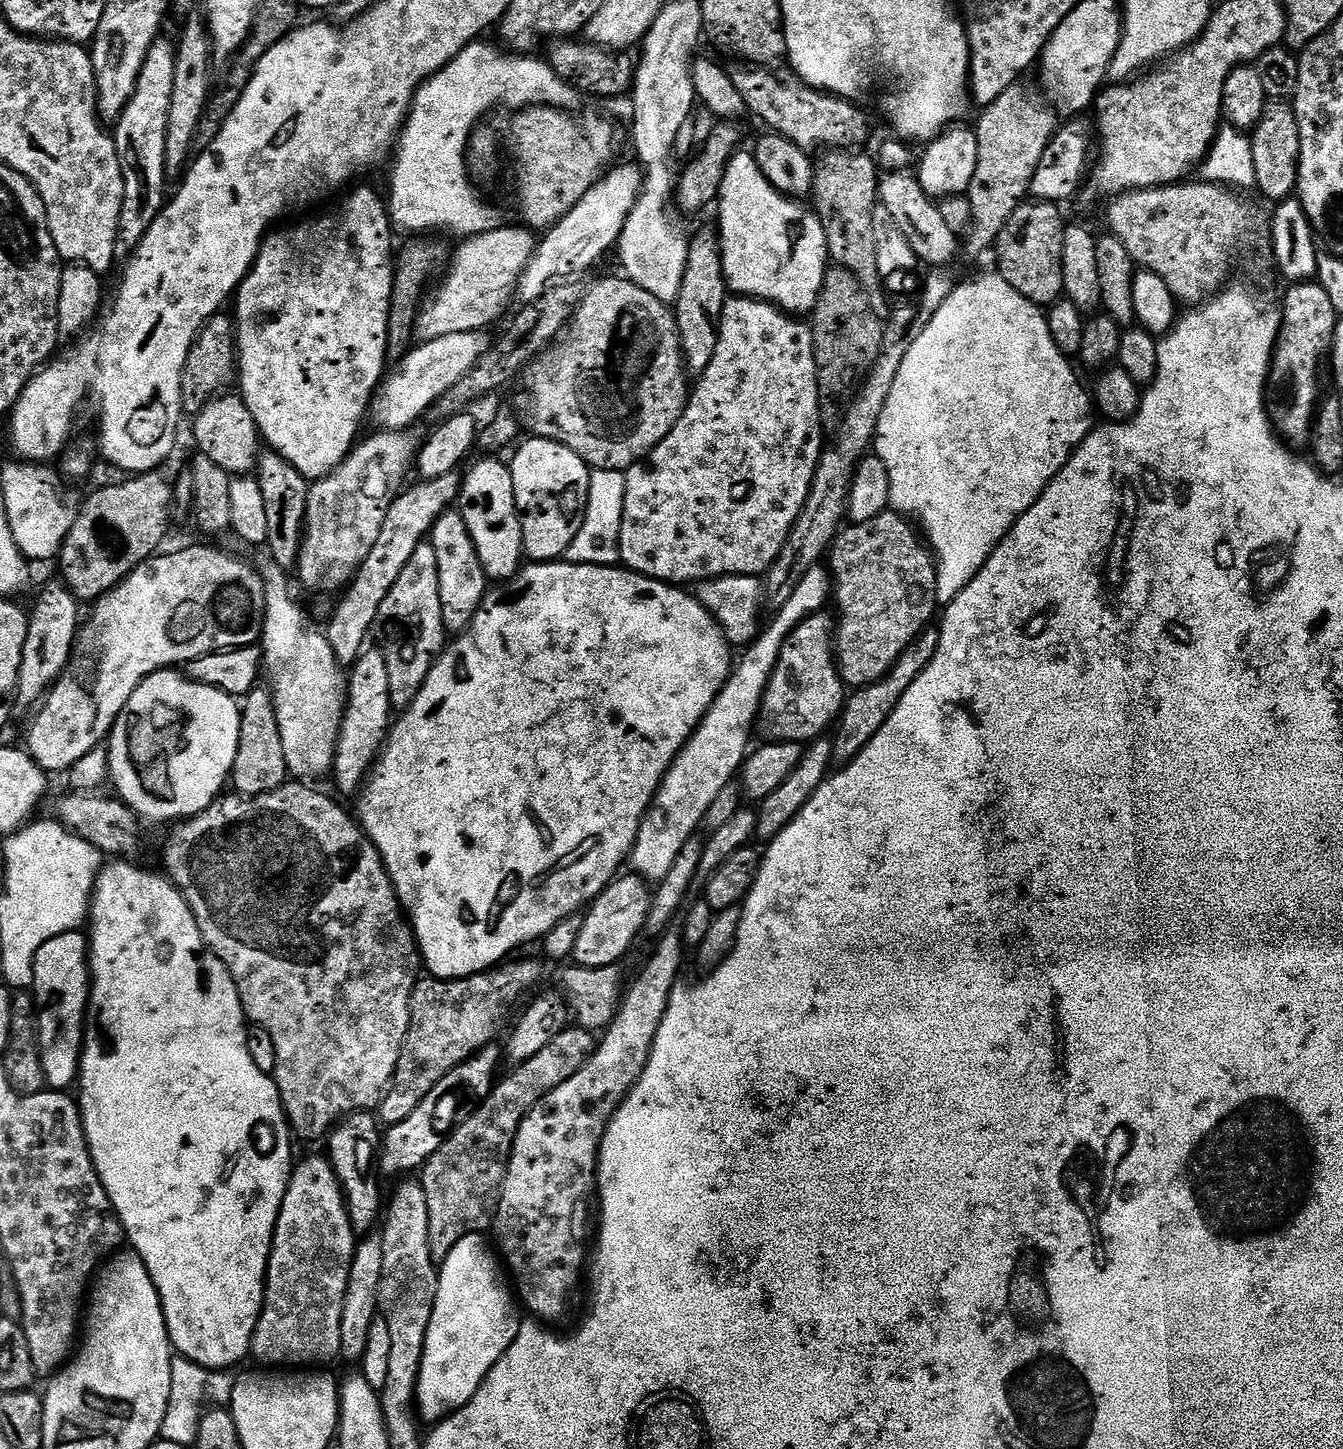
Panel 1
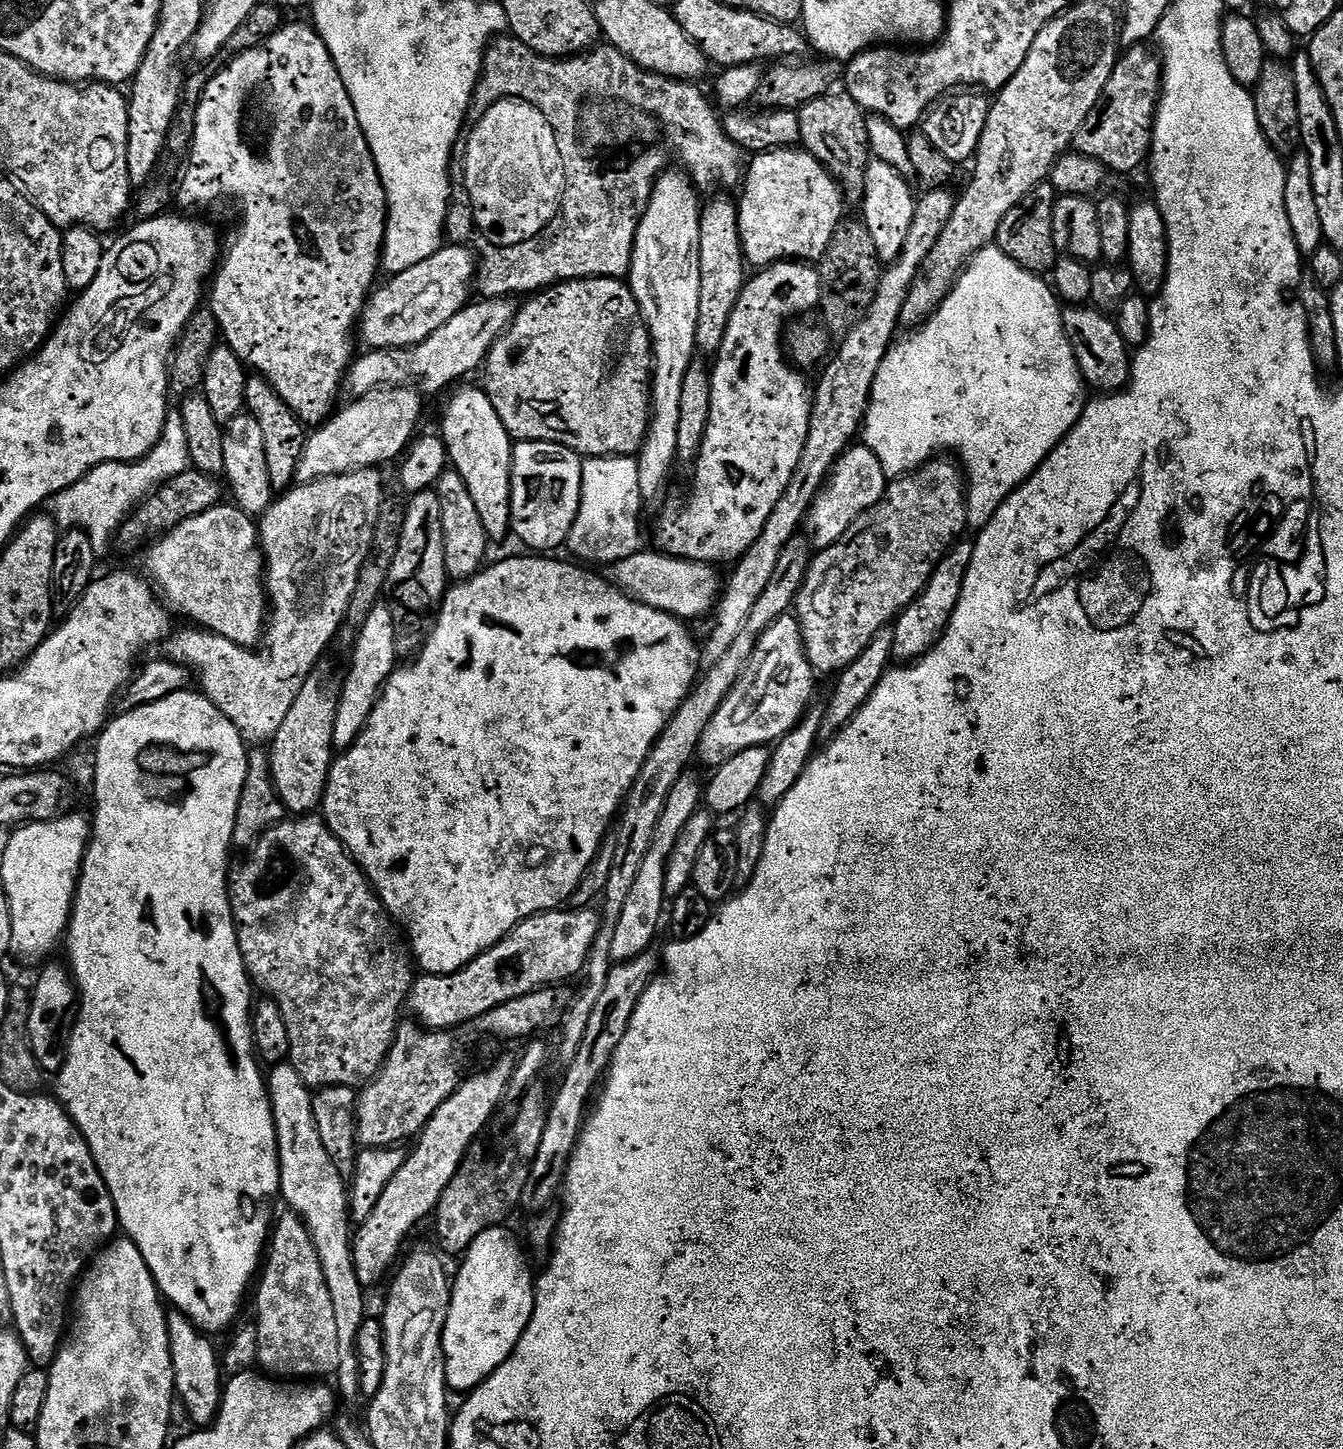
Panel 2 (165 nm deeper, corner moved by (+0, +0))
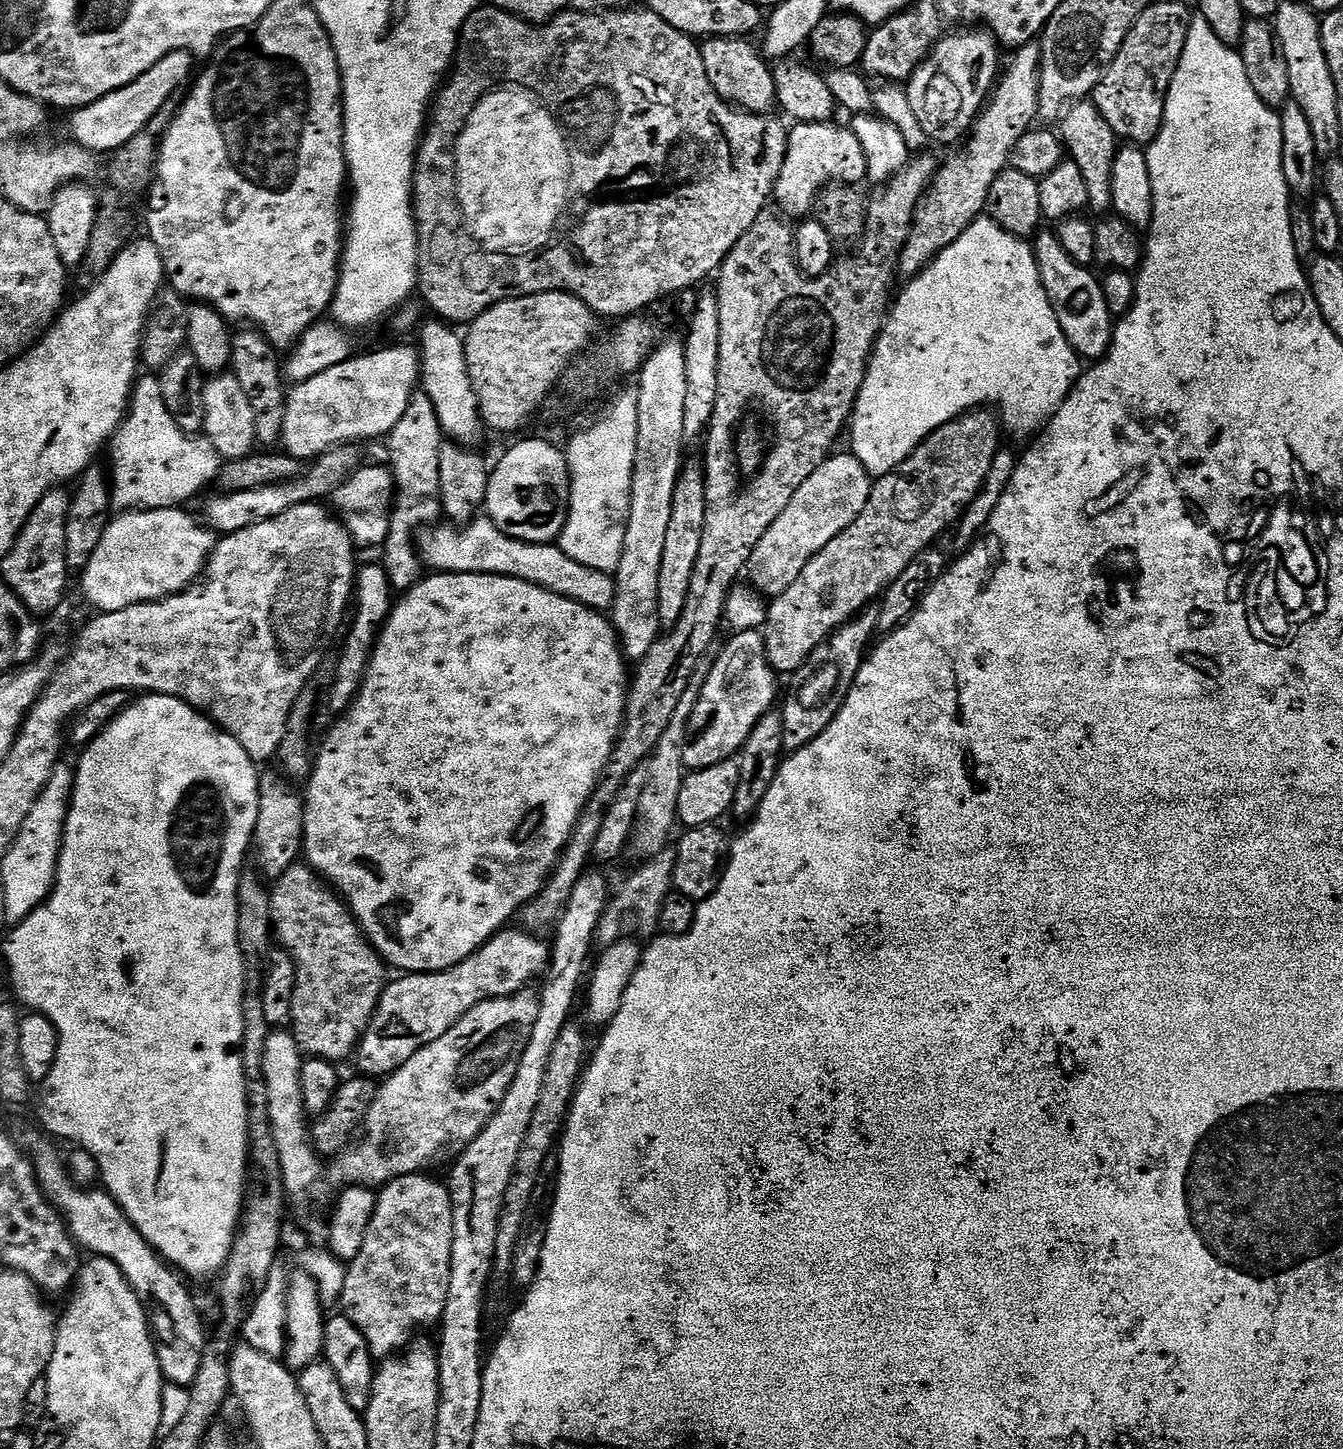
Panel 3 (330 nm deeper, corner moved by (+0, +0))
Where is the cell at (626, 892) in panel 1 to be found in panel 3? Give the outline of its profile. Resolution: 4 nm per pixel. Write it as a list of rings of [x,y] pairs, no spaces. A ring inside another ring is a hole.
[[[508,931],[497,932],[470,958],[454,965],[453,968],[447,968],[441,972],[404,974],[399,977],[401,980],[393,979],[385,987],[380,1005],[376,1007],[376,1013],[372,1016],[372,1021],[369,1022],[368,1028],[360,1040],[360,1046],[354,1053],[354,1060],[360,1063],[360,1068],[364,1071],[361,1073],[368,1078],[391,1076],[406,1062],[410,1062],[410,1058],[414,1058],[414,1054],[418,1054],[418,1050],[422,1050],[422,1046],[430,1046],[430,1042],[442,1038],[442,1034],[446,1034],[446,1030],[453,1028],[467,1012],[474,1010],[474,1006],[499,996],[513,996],[514,993],[529,987],[533,983],[531,980],[536,980],[539,976],[541,979],[547,973],[550,963],[549,945],[543,944],[540,941],[541,937],[531,931]]]

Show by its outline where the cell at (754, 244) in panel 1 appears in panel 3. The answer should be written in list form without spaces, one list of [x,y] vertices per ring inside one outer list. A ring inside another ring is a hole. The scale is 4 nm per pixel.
[[[836,122],[826,124],[797,123],[788,134],[788,149],[782,162],[782,170],[776,179],[774,204],[785,217],[809,215],[811,208],[815,209],[818,197],[823,189],[833,182],[859,185],[868,180],[868,163],[862,150],[862,142],[852,132],[851,127],[839,128]]]

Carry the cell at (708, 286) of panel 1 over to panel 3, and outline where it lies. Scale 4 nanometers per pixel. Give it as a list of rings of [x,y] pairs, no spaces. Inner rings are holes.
[[[685,463],[674,486],[674,502],[670,514],[670,526],[666,529],[666,547],[662,550],[662,570],[658,578],[658,606],[656,613],[660,627],[671,630],[686,610],[686,598],[690,594],[690,578],[694,578],[694,566],[698,562],[698,549],[702,547],[702,530],[706,530],[706,482],[703,463]]]

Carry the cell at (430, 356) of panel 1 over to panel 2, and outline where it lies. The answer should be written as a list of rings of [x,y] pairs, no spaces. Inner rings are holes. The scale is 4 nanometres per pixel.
[[[393,386],[377,388],[353,399],[349,408],[341,412],[339,409],[309,435],[296,467],[296,480],[300,484],[309,484],[327,476],[341,476],[358,468],[376,468],[387,460],[395,461],[409,447],[417,431],[416,423],[420,420],[419,395],[421,393],[415,387]]]

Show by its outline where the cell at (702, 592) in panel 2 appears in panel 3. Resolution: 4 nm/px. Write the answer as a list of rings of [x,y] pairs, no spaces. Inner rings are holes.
[[[477,518],[463,527],[451,522],[429,527],[422,536],[422,559],[437,573],[477,572],[525,580],[596,612],[607,613],[616,598],[616,582],[609,573],[574,562],[555,543],[531,544],[510,538],[487,518]]]

